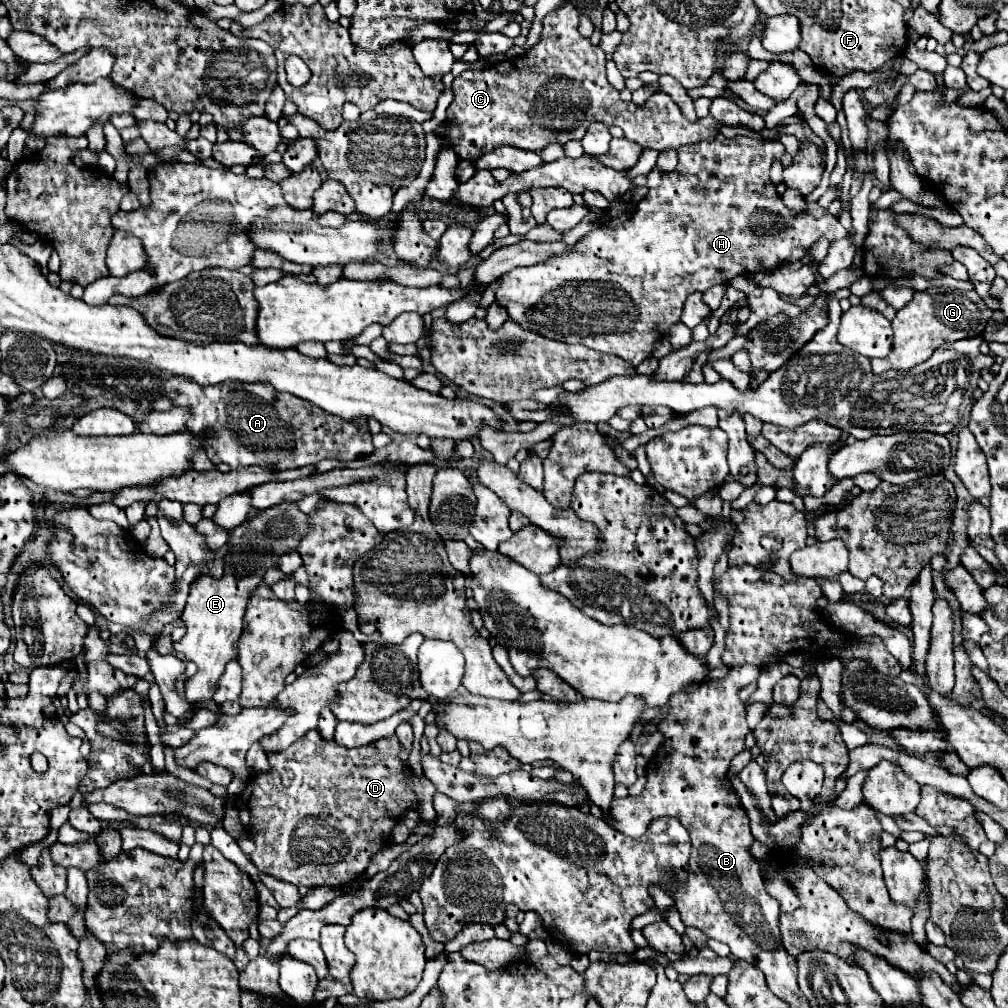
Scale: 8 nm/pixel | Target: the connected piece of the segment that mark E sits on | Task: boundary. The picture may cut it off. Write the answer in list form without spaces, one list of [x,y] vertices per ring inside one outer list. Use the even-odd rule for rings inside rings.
[[[280,503],[258,511],[238,527],[228,531],[228,553],[224,555],[224,577],[198,577],[192,583],[182,621],[186,623],[186,635],[174,643],[178,655],[198,665],[198,673],[186,681],[186,699],[202,701],[212,699],[216,683],[228,661],[238,655],[238,637],[242,633],[244,611],[252,589],[262,581],[268,569],[276,567],[280,557],[300,543],[300,537],[308,533],[308,515],[294,503]],[[274,531],[274,533],[272,533]],[[278,535],[278,537],[274,537]]]

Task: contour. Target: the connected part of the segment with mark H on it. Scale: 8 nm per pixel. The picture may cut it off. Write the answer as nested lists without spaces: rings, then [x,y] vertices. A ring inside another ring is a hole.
[[[720,135],[680,147],[678,159],[694,161],[694,173],[664,173],[660,187],[648,191],[636,205],[634,217],[620,229],[598,225],[564,255],[502,275],[496,301],[504,305],[508,315],[524,329],[564,343],[582,343],[590,349],[618,355],[634,367],[640,365],[652,355],[654,341],[660,341],[664,333],[668,333],[666,329],[680,321],[682,305],[692,291],[706,291],[736,275],[752,277],[762,271],[774,271],[788,263],[794,247],[810,249],[820,237],[838,241],[848,235],[834,215],[818,209],[818,203],[808,203],[802,213],[784,205],[776,185],[770,181],[770,167],[774,159],[780,161],[782,157],[784,145],[780,141],[746,135],[732,139]]]

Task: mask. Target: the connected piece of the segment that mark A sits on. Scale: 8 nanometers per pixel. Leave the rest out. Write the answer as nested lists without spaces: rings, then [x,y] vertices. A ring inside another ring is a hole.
[[[170,375],[162,391],[174,401],[174,405],[186,405],[192,409],[192,417],[186,423],[188,431],[200,433],[204,427],[216,431],[214,437],[204,443],[208,459],[216,465],[226,463],[230,469],[260,465],[284,471],[314,465],[324,459],[350,463],[374,453],[372,435],[364,417],[356,421],[340,421],[340,417],[320,413],[316,405],[300,401],[290,393],[276,393],[266,383],[224,381],[224,385],[216,387],[198,387],[186,377]]]

